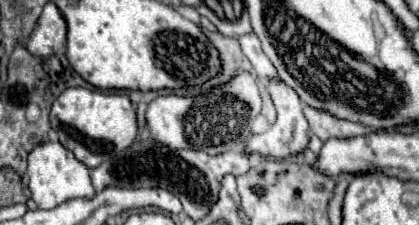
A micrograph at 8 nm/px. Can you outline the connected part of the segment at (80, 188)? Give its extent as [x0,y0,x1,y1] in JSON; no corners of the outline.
[28,141,94,209]

